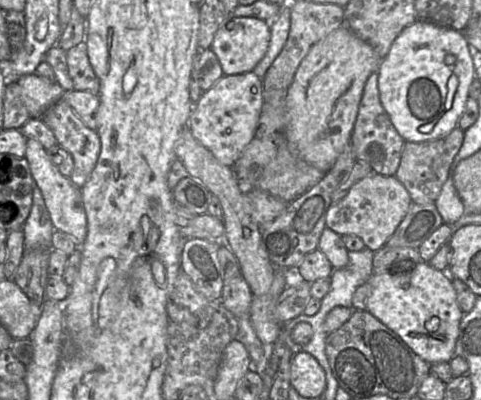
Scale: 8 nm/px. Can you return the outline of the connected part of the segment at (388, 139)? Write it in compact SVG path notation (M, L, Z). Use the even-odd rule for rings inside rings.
M377 71L372 72L365 83L350 143L353 145L356 159L367 162L373 172L385 176L396 174L405 140L397 132L382 106L378 89Z

